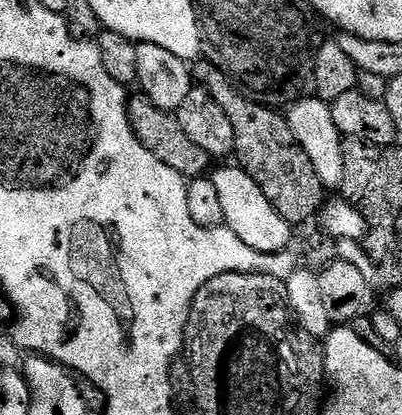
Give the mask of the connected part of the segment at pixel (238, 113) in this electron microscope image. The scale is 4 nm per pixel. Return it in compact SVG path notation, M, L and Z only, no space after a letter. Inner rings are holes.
M202 62L197 67L193 69L193 79L201 87L206 88L208 94L212 94L212 98L216 98L216 102L220 102L220 106L228 114L228 118L232 118L232 130L236 130L236 142L242 146L236 152L237 167L244 169L248 178L252 178L252 182L256 182L256 186L260 186L260 190L264 190L264 198L268 198L268 202L272 202L272 210L276 210L276 214L280 214L280 218L284 218L284 222L288 222L291 226L298 226L298 224L308 223L313 216L315 219L328 199L328 189L320 182L320 174L316 174L316 166L312 166L312 162L308 162L308 154L304 154L300 142L296 142L296 134L292 134L289 119L283 113L281 116L280 113L274 112L278 110L273 107L259 104L257 99L251 98L243 92L230 76L224 74L224 70L220 70L216 65Z

